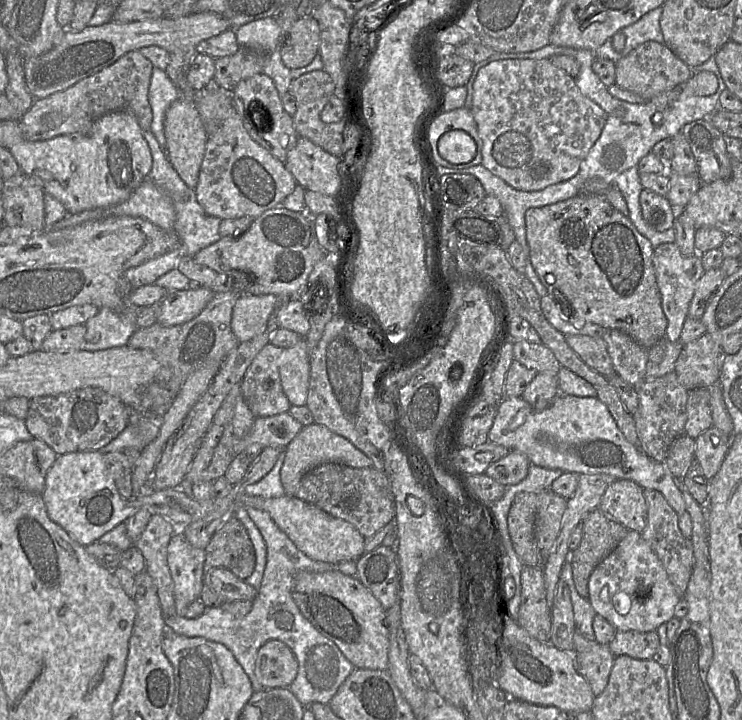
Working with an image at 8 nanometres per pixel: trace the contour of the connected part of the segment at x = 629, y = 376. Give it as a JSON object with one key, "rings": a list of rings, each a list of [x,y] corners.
{"rings":[[[606,329],[603,340],[607,345],[616,374],[626,383],[639,386],[645,377],[648,349],[616,329]]]}

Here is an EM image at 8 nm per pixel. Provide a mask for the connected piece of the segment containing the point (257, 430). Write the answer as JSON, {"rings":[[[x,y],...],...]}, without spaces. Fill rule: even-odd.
{"rings":[[[289,412],[274,416],[256,417],[249,433],[234,441],[234,457],[252,444],[263,447],[287,447],[303,429]]]}

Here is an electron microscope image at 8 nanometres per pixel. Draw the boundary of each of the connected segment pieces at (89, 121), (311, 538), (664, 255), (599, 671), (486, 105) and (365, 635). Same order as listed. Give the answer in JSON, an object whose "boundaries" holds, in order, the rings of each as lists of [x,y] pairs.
{"boundaries":[[[[138,50],[129,51],[110,66],[88,76],[67,89],[44,99],[35,99],[19,120],[25,140],[43,141],[65,134],[87,133],[101,116],[126,111],[137,120],[142,131],[150,130],[152,110],[148,102],[148,89],[153,65]]],[[[245,493],[233,502],[232,514],[240,508],[247,507],[267,512],[296,547],[313,560],[337,564],[357,560],[365,553],[365,538],[351,523],[329,515],[315,505],[295,496],[284,495],[279,498],[265,498]]],[[[675,243],[660,244],[653,250],[652,263],[660,292],[662,310],[667,319],[665,338],[670,342],[679,341],[697,283],[705,272],[701,255],[696,252],[691,256],[684,256]]],[[[597,643],[590,650],[576,655],[576,669],[589,682],[595,697],[607,686],[615,655],[608,645]]],[[[505,59],[490,62],[482,67],[478,71],[473,85],[471,112],[483,143],[481,165],[513,188],[521,191],[539,191],[549,185],[557,184],[574,177],[580,169],[581,162],[599,138],[606,122],[605,112],[599,105],[581,93],[575,83],[575,78],[568,75],[564,70],[555,67],[549,59]]],[[[334,570],[323,573],[300,571],[293,578],[291,595],[302,615],[319,633],[332,641],[355,668],[388,671],[389,634],[385,625],[386,610],[357,577]]]]}

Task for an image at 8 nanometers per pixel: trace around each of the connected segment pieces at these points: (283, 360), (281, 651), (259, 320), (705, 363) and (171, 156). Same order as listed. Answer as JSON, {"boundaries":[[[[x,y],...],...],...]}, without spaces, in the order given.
{"boundaries":[[[[306,338],[284,349],[278,359],[281,384],[292,406],[305,406],[310,382],[310,356]]],[[[269,640],[258,650],[254,674],[264,688],[289,687],[298,663],[292,650],[280,640]]],[[[239,293],[232,310],[231,329],[239,342],[245,342],[267,329],[271,314],[277,309],[278,296]]],[[[706,333],[686,344],[674,367],[678,382],[687,391],[720,382],[723,355],[726,354],[722,347],[719,348]]],[[[180,96],[170,105],[165,113],[164,135],[167,159],[184,183],[189,188],[194,189],[198,182],[207,141],[207,135],[195,101]]]]}

